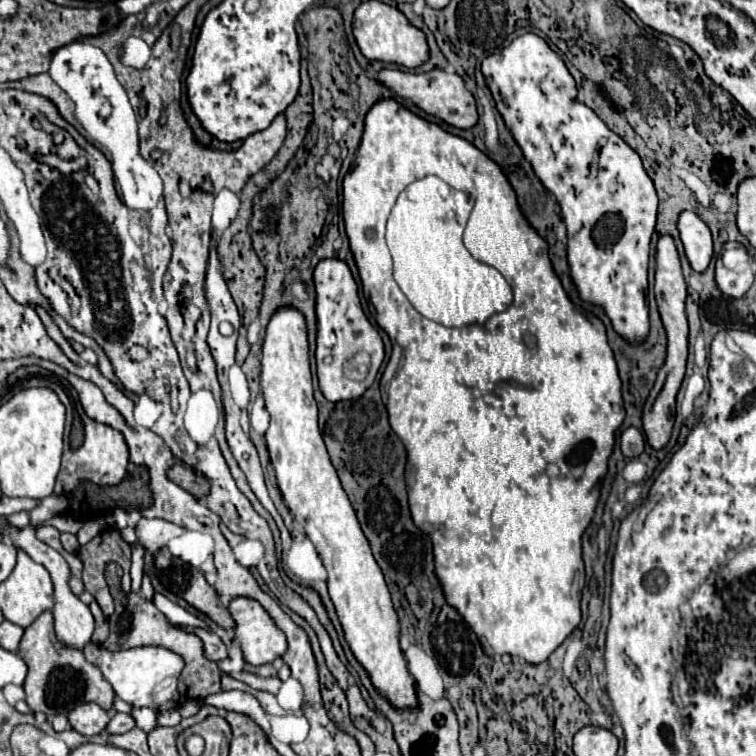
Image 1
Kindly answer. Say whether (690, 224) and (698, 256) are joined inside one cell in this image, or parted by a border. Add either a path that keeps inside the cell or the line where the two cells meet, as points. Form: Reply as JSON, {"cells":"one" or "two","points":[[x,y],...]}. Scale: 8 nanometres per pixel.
{"cells":"one","points":[[691,241]]}

